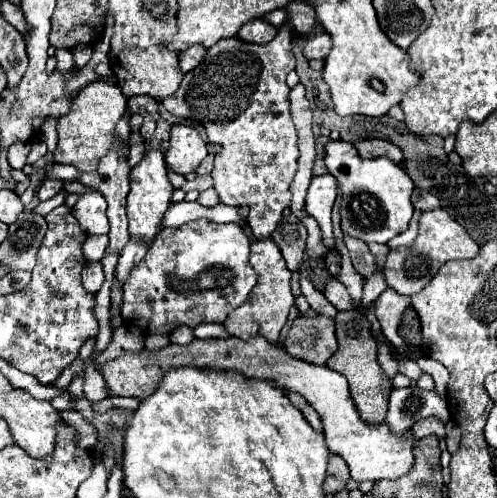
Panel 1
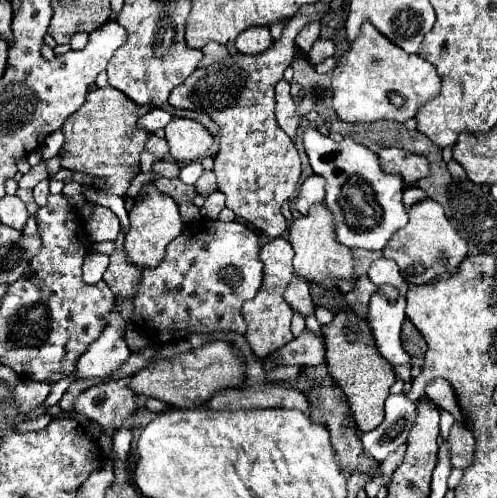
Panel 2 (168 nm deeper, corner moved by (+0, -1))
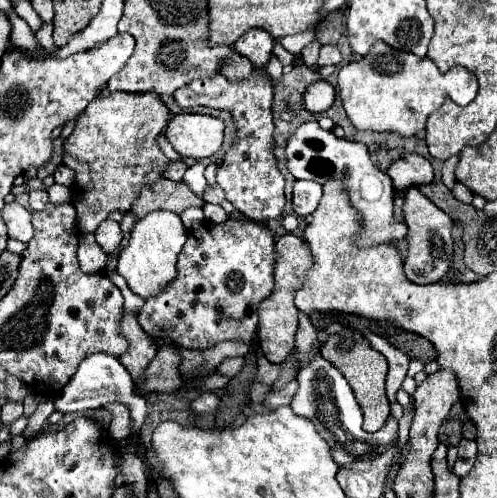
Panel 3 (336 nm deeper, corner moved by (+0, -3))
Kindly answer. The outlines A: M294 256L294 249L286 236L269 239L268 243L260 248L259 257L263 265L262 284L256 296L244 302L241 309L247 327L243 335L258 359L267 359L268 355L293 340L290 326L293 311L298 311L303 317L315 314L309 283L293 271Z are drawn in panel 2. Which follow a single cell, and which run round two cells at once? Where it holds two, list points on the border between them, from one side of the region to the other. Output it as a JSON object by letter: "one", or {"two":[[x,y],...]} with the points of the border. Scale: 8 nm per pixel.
{"A":{"two":[[293,271],[289,283],[283,291],[285,302],[293,310]]}}

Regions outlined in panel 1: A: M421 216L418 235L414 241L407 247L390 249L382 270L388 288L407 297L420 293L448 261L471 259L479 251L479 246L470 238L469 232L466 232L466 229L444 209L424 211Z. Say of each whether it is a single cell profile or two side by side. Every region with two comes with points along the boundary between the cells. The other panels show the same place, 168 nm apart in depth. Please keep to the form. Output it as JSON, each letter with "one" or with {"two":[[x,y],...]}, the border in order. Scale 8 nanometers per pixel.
{"A":"one"}

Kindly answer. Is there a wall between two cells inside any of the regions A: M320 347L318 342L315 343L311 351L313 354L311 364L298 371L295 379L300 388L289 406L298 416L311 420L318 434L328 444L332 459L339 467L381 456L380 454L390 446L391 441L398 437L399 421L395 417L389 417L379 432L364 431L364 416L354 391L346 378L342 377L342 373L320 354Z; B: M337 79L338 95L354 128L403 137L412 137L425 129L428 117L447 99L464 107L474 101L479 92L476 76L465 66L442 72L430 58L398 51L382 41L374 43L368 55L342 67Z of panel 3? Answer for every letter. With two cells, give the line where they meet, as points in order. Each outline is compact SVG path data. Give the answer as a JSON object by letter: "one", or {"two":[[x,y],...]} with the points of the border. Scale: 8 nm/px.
{"A":"one","B":"one"}

